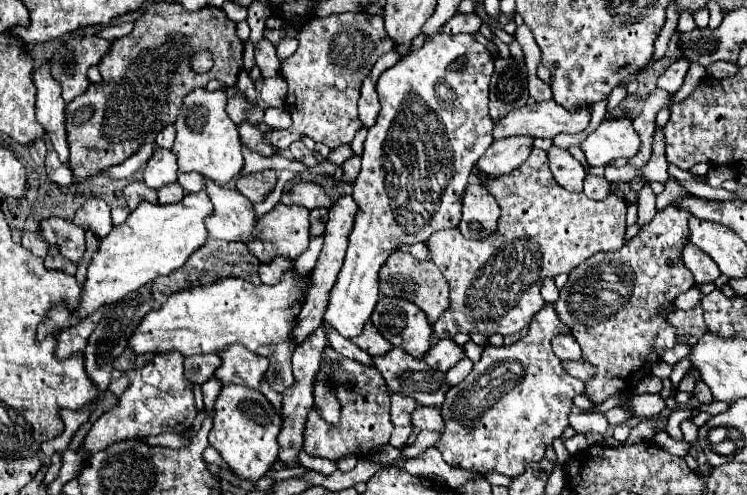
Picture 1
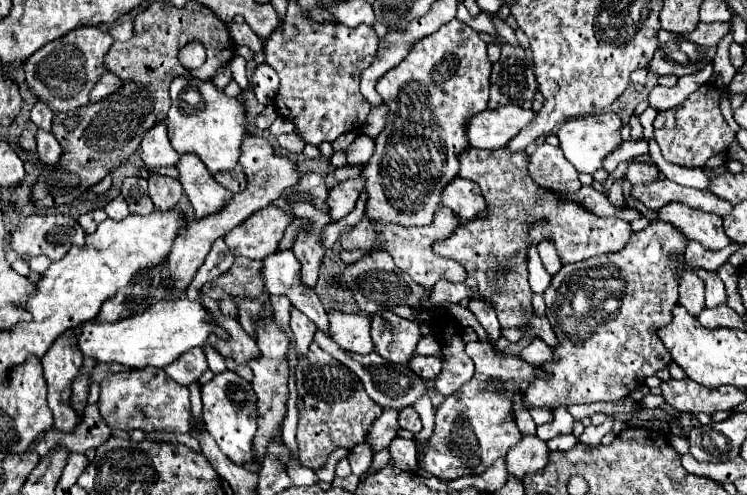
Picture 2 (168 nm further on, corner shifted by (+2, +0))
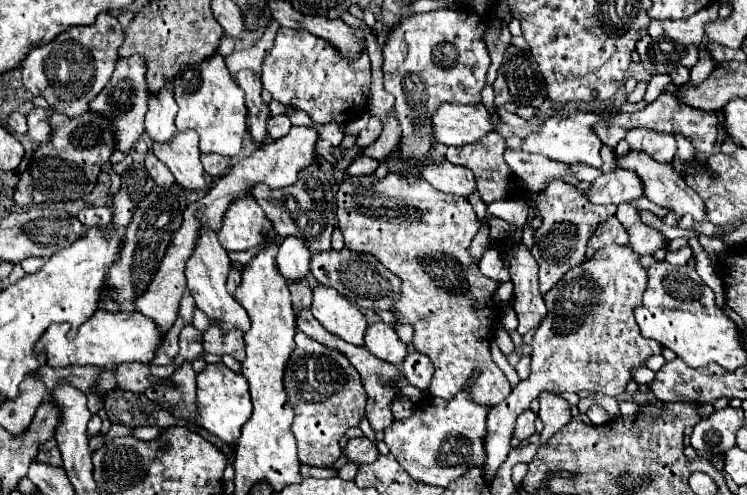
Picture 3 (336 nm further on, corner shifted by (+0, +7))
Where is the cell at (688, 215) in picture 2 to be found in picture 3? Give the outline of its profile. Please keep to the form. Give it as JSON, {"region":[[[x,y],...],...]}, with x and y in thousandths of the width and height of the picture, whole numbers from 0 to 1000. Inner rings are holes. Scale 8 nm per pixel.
{"region":[[[843,305],[835,321],[827,321],[827,337],[851,345],[851,349],[857,354],[859,370],[862,370],[862,394],[865,394],[870,406],[876,406],[878,414],[892,418],[894,426],[902,426],[902,430],[908,430],[908,434],[918,434],[918,430],[921,430],[921,434],[926,434],[929,446],[934,446],[934,451],[945,446],[945,418],[942,418],[940,398],[916,370],[916,362],[913,362],[910,349],[900,345],[897,329],[889,329],[889,333],[886,333],[886,329],[878,329],[873,317],[867,317],[865,309]]]}

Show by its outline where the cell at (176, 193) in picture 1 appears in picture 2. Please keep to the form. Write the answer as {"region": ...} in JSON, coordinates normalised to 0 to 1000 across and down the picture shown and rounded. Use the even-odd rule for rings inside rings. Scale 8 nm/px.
{"region":[[[203,347],[198,356],[198,392],[212,424],[230,424],[246,388],[236,360],[225,360]]]}

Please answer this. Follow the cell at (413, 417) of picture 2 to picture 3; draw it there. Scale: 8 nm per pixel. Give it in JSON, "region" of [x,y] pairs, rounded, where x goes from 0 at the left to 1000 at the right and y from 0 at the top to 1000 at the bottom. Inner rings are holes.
{"region":[[[527,806],[525,814],[525,838],[530,851],[538,851],[538,846],[546,846],[552,834],[554,834],[554,814],[549,814],[549,806]]]}

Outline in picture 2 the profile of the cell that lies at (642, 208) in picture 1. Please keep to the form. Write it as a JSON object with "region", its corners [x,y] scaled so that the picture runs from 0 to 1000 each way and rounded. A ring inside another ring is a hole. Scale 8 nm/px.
{"region":[[[846,327],[841,331],[838,360],[843,372],[867,372],[881,364],[881,339],[876,331],[862,331],[862,327]]]}

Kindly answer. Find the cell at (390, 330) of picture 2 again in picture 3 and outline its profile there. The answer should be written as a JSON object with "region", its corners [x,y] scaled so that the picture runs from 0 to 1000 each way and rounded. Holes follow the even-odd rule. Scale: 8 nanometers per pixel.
{"region":[[[514,648],[495,657],[487,689],[490,689],[490,705],[498,717],[503,717],[506,725],[514,725],[519,733],[527,733],[533,741],[544,721],[544,697],[533,685],[530,665]]]}

